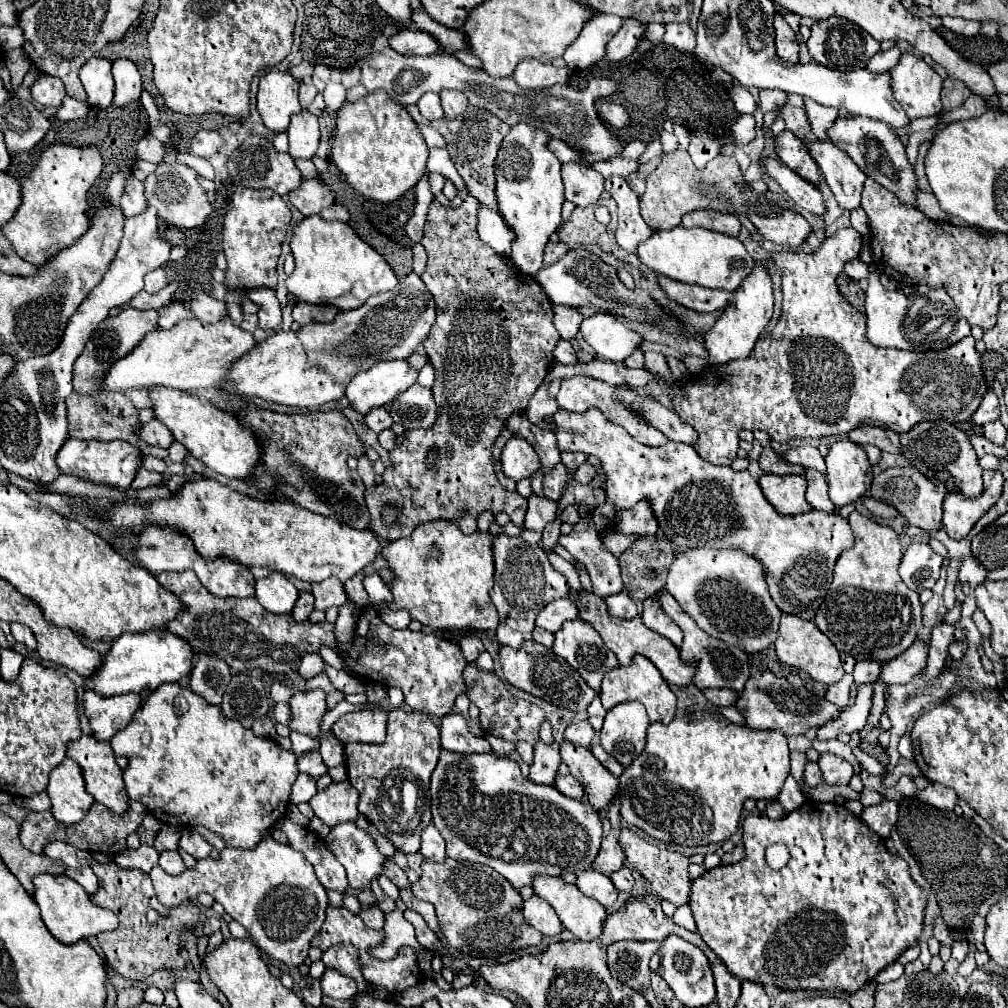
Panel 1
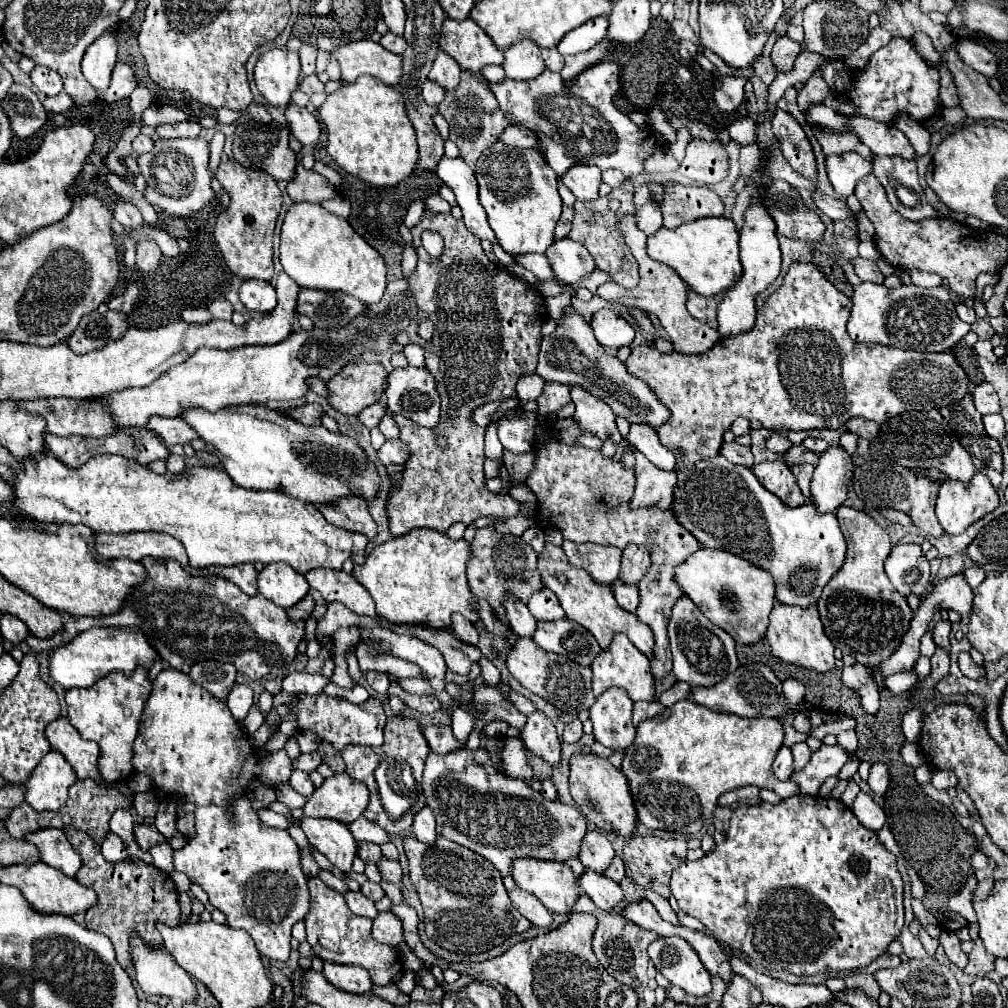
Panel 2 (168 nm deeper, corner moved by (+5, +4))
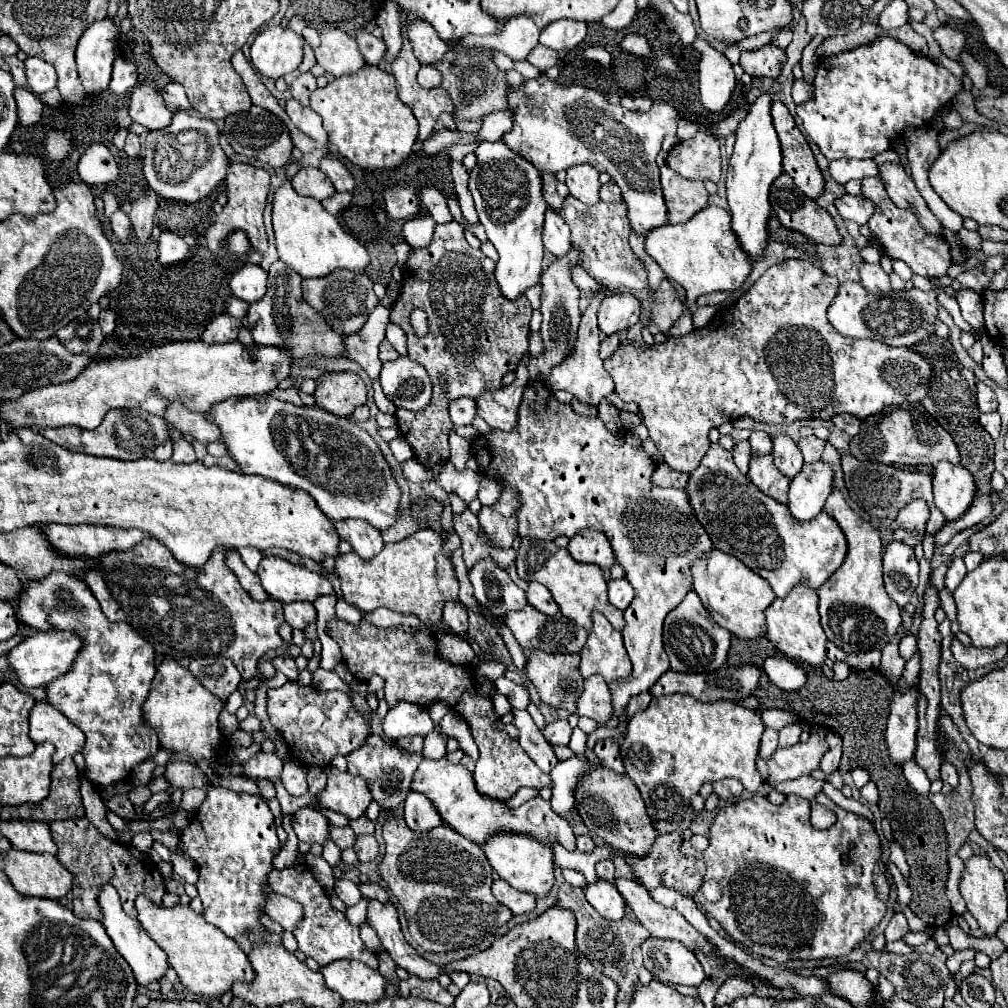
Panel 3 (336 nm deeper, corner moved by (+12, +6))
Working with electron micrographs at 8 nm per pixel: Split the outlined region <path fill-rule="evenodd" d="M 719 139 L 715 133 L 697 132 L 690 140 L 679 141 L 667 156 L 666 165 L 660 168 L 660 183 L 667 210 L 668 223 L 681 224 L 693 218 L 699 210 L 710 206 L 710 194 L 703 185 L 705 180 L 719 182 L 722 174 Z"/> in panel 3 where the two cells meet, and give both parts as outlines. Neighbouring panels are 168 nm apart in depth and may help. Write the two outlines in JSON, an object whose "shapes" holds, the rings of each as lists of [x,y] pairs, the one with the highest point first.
{"shapes":[[[[698,131],[690,140],[679,141],[672,148],[666,165],[689,180],[719,182],[722,174],[719,142],[715,133]]],[[[664,165],[660,168],[660,183],[667,210],[668,223],[681,224],[687,222],[699,210],[704,210],[705,207],[710,206],[710,194],[703,185],[704,181],[683,178],[680,174],[671,170],[669,166]]]]}

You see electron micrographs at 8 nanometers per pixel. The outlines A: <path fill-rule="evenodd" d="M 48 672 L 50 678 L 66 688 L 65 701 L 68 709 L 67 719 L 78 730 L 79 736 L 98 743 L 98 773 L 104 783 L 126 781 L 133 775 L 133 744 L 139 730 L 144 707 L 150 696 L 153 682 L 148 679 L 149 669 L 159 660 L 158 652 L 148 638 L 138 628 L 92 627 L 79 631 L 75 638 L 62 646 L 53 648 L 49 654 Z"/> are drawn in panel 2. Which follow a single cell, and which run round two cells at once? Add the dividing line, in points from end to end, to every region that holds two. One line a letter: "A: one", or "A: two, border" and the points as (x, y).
A: two, border (148, 669), (139, 665), (131, 674), (111, 671), (87, 687), (69, 687), (66, 690)

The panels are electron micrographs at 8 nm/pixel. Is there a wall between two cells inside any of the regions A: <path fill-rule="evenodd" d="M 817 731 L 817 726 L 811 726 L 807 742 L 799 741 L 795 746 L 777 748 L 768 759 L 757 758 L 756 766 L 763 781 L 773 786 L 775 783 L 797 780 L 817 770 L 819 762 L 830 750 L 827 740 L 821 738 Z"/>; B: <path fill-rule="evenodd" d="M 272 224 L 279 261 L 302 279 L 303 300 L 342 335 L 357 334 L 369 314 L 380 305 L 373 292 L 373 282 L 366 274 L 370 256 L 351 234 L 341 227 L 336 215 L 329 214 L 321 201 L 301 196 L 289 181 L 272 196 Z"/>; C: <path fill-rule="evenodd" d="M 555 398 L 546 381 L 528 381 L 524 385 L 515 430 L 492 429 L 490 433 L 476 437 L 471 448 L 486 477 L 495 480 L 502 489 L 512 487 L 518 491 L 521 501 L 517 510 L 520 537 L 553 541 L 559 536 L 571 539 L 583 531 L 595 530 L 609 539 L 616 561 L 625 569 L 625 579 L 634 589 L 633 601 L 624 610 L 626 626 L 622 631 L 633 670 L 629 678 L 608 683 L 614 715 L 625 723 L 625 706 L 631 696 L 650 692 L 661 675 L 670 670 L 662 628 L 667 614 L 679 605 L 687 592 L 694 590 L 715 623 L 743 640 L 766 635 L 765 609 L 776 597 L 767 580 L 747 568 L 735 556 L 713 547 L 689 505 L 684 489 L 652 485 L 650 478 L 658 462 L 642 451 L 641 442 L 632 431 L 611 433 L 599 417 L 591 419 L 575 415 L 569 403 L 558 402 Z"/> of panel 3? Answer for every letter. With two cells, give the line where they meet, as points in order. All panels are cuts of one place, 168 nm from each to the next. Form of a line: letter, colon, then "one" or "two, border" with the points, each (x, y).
A: one
B: two, border (365, 274), (353, 273), (347, 270), (335, 270), (322, 277), (302, 279)
C: two, border (713, 548), (703, 552), (689, 565), (692, 589)

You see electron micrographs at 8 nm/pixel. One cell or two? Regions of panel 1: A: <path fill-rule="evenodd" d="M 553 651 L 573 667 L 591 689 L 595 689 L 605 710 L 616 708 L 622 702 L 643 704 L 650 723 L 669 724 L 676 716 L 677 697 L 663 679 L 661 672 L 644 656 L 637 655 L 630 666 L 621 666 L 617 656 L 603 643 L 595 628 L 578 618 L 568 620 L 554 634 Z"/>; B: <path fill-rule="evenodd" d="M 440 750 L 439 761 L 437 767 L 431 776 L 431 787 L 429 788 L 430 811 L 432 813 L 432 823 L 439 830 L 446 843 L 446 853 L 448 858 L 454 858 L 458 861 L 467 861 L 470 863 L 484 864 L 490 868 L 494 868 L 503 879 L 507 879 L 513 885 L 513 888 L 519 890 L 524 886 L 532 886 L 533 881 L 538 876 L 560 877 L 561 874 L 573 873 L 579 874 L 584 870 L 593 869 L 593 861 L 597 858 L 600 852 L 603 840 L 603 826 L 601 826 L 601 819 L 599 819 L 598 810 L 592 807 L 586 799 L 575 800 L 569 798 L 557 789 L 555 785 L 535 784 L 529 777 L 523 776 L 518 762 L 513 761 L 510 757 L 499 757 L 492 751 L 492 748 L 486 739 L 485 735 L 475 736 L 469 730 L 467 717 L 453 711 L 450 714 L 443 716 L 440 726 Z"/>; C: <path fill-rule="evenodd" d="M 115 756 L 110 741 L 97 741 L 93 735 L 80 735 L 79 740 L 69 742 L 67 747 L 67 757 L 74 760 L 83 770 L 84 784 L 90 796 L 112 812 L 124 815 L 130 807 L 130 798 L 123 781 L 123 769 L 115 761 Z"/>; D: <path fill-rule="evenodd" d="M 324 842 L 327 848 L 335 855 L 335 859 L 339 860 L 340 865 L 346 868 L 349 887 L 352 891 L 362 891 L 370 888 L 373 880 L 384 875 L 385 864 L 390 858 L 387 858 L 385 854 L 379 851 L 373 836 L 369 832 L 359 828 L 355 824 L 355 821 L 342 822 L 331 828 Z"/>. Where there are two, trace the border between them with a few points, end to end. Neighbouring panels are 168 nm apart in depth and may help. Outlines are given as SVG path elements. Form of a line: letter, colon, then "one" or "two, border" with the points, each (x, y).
A: two, border (620, 665), (612, 668), (602, 677), (599, 693)
B: two, border (442, 749), (465, 753), (491, 751)
C: one
D: one

